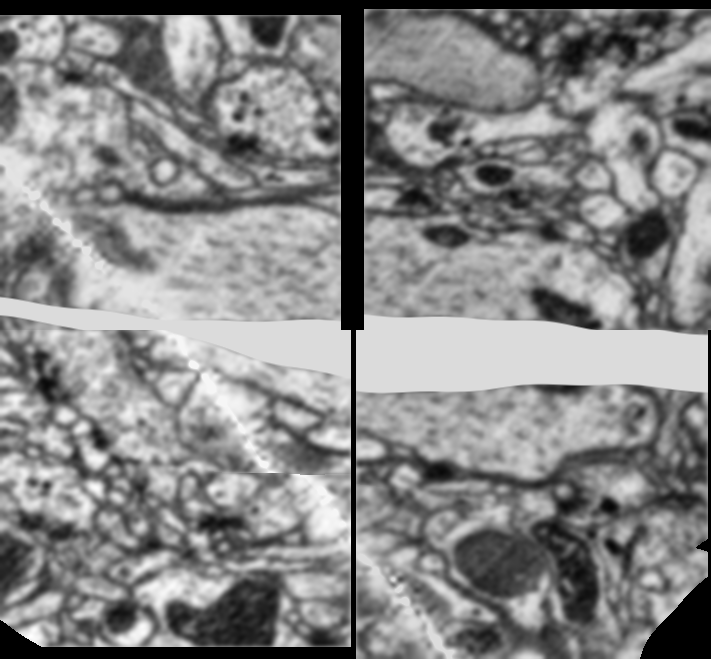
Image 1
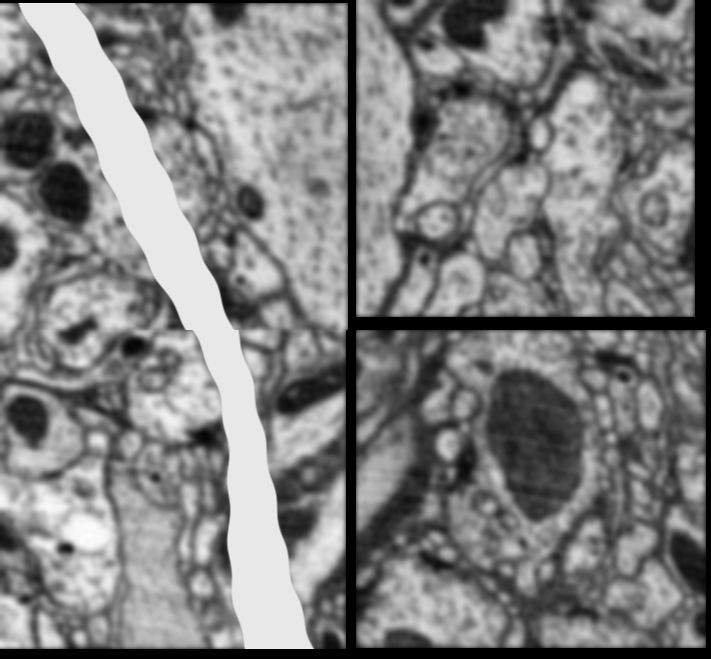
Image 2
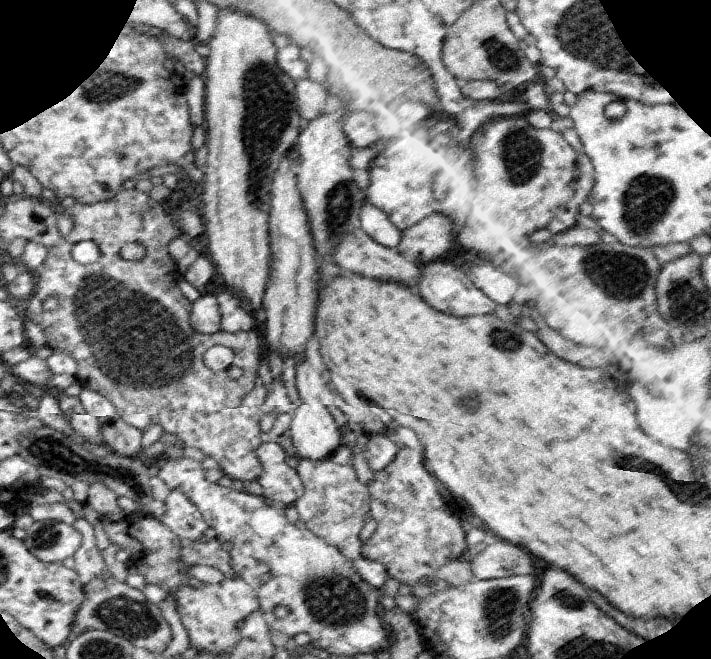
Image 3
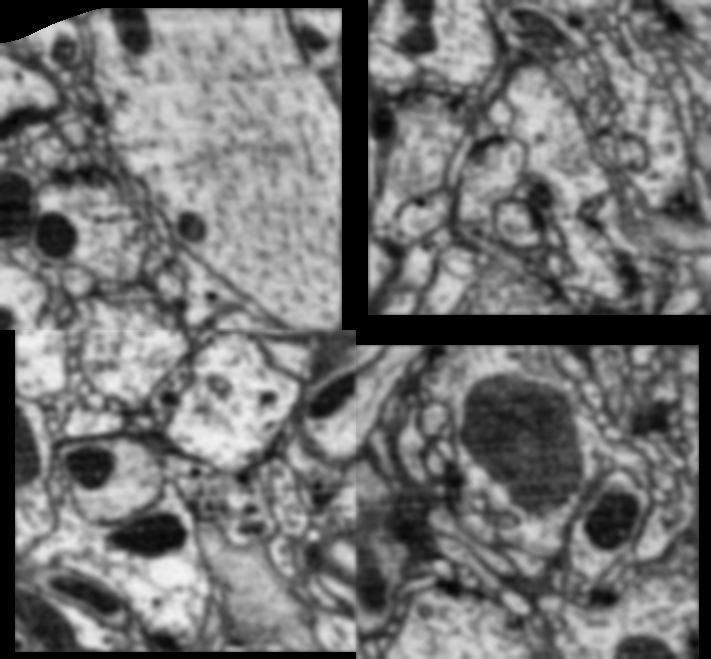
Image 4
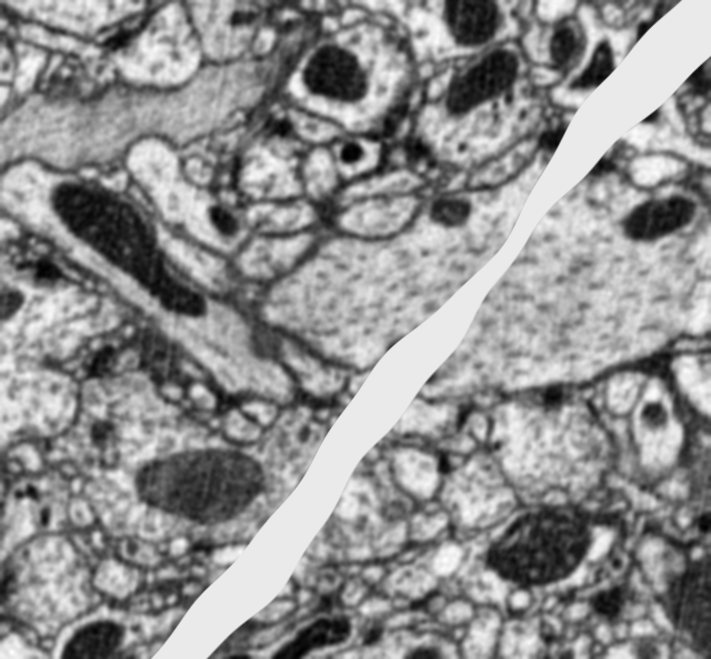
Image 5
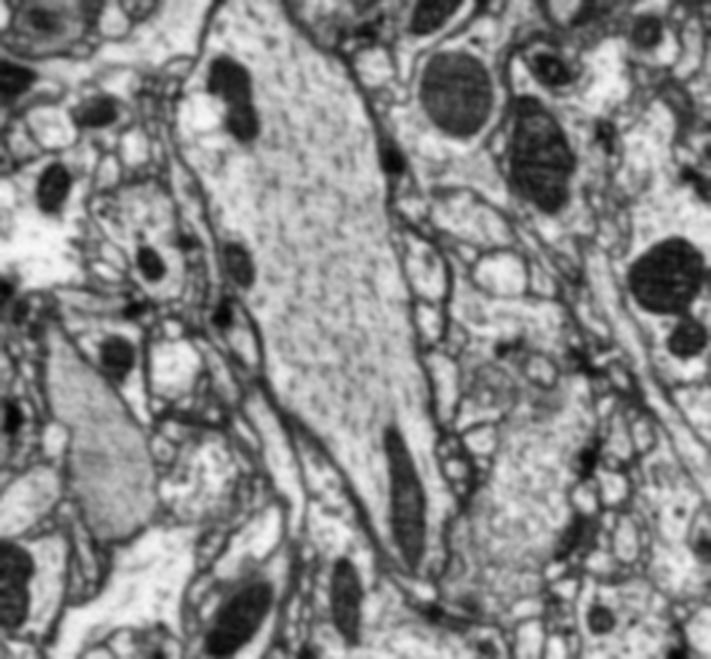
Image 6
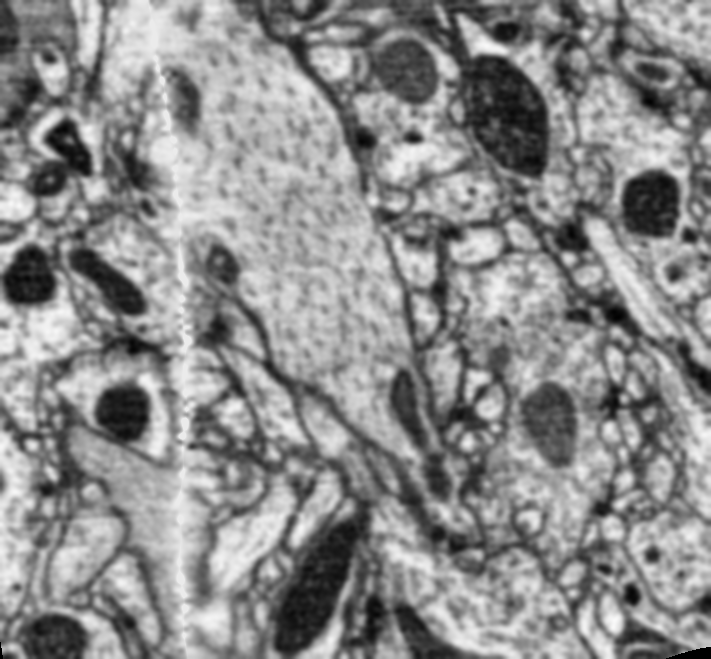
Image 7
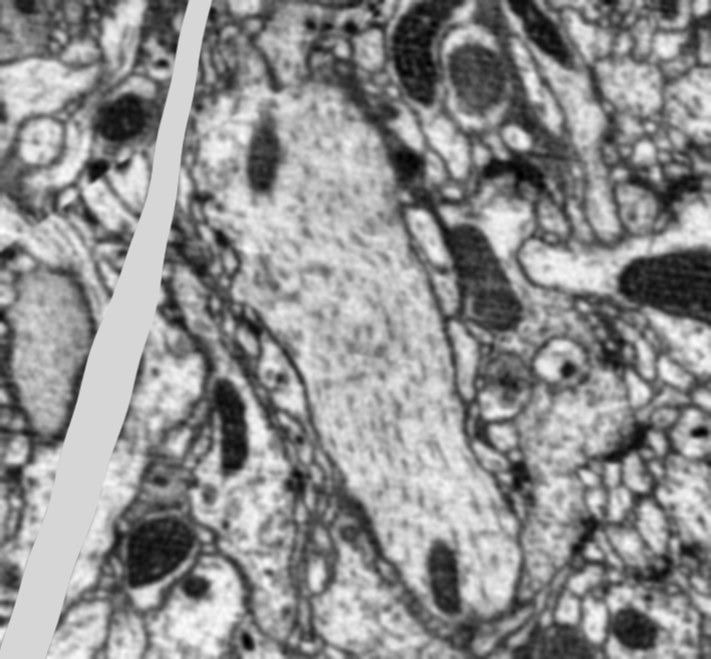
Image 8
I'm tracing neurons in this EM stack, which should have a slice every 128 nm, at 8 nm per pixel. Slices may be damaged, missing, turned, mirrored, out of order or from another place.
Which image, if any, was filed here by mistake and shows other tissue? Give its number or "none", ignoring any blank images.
none

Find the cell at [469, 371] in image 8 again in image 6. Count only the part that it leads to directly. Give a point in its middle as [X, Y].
[444, 370]

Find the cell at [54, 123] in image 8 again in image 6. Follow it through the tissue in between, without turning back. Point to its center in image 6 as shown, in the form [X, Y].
[55, 127]

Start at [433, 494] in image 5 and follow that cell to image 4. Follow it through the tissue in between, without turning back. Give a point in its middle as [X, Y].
[345, 415]

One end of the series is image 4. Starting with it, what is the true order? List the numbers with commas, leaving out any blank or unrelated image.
4, 2, 3, 5, 7, 6, 1, 8

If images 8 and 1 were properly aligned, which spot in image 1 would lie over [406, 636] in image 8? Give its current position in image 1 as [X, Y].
[50, 152]

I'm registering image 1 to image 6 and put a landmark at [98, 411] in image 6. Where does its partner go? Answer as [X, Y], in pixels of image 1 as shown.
[420, 64]

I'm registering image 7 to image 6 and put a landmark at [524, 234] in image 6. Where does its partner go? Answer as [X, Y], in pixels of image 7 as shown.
[501, 193]

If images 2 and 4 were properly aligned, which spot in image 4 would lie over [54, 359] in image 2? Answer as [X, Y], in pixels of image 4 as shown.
[109, 408]

